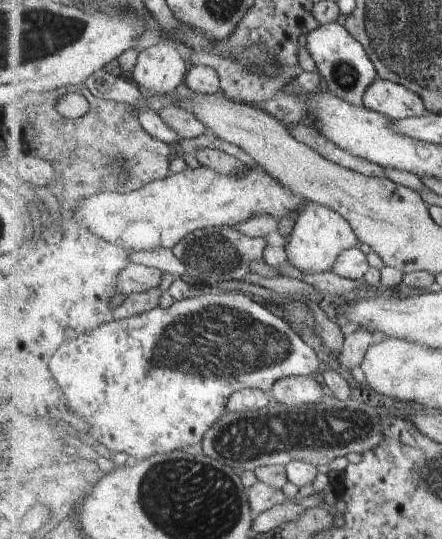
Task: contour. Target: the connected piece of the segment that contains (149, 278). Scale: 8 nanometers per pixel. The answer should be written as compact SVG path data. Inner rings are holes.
M128 264L118 274L118 284L116 284L118 298L157 288L162 282L162 276L164 276L163 272L156 268L142 264Z

